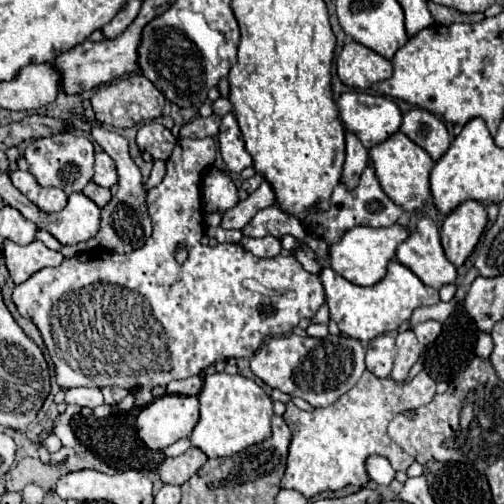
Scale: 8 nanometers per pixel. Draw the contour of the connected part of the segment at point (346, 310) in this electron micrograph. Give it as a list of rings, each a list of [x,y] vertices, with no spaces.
[[[392,260],[388,264],[386,276],[374,286],[352,284],[340,274],[336,274],[330,266],[324,266],[320,270],[320,282],[326,292],[326,304],[330,308],[330,318],[338,324],[338,328],[346,336],[356,338],[356,340],[372,340],[380,334],[394,332],[398,330],[398,326],[402,326],[410,318],[414,308],[440,302],[438,290],[422,284],[422,280],[398,260]]]

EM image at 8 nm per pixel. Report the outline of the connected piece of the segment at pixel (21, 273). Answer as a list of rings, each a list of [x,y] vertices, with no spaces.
[[[4,240],[4,260],[14,284],[22,284],[34,272],[46,266],[60,266],[64,256],[60,252],[50,250],[40,240],[34,240],[32,244],[26,244],[26,246],[14,244],[12,240]]]

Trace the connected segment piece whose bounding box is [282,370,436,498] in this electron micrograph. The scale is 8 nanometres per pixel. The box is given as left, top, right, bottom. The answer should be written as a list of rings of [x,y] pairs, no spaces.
[[[366,370],[358,384],[328,408],[314,408],[306,412],[288,402],[284,420],[292,430],[292,442],[282,488],[298,490],[306,498],[326,490],[340,490],[348,484],[364,488],[370,482],[366,460],[372,454],[384,456],[394,470],[406,470],[414,458],[388,438],[386,428],[396,414],[424,406],[434,398],[434,394],[436,382],[424,370],[408,384],[398,384],[392,378],[376,378]]]

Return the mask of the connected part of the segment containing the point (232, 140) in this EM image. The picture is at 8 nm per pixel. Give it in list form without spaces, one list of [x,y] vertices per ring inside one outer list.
[[[226,114],[220,124],[220,134],[218,134],[218,144],[220,144],[220,154],[228,166],[230,172],[242,172],[244,168],[252,166],[252,156],[244,148],[242,132],[238,128],[238,122],[234,114]]]

